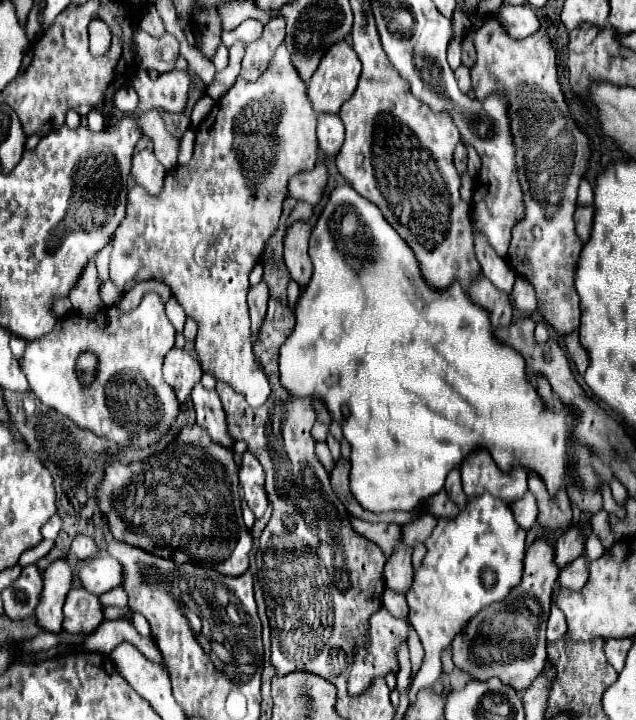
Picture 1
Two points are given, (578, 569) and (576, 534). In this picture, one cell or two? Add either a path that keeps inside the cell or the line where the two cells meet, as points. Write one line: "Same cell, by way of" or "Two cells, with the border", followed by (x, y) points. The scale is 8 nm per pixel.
Two cells, with the border (561, 570), (566, 565), (568, 565), (568, 563), (571, 563), (572, 561), (574, 561), (574, 559), (578, 559), (578, 557), (581, 557), (584, 554)

